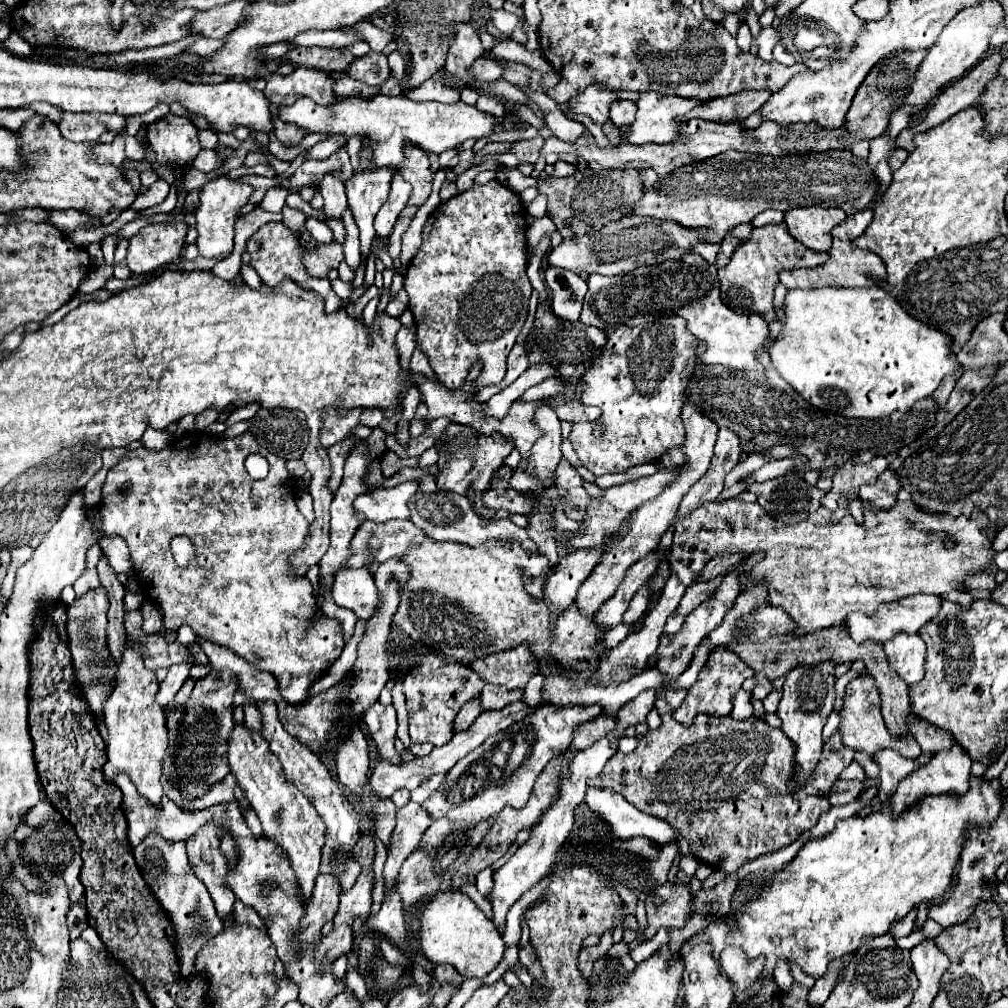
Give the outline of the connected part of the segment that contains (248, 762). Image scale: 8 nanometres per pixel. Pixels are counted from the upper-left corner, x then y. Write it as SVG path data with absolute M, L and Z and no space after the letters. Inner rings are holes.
M235 724L227 746L229 772L235 776L237 786L245 792L251 808L257 812L265 836L269 836L289 856L291 866L299 878L303 896L311 900L313 882L319 874L321 848L327 828L323 826L315 806L311 806L311 800L305 794L299 794L299 790L283 778L283 768L279 766L279 760L269 752L269 746L267 742L263 742L263 736L259 732L251 732L245 724ZM277 812L281 814L279 826L275 822Z

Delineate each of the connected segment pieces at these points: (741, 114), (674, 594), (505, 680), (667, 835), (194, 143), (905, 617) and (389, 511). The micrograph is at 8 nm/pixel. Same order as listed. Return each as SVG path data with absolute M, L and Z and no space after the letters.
M743 90L739 94L731 94L725 98L713 98L705 104L693 108L683 122L691 118L705 118L705 120L717 120L717 122L739 122L745 120L749 114L759 110L771 98L769 90Z
M671 574L669 580L667 580L667 584L665 584L665 588L663 588L663 592L661 592L661 596L659 596L657 606L645 616L641 630L631 632L619 646L615 646L615 648L603 658L603 662L601 662L599 670L597 670L597 676L601 678L601 684L625 682L625 680L629 680L631 676L639 674L639 672L649 664L649 658L655 656L657 646L659 646L659 640L661 640L661 636L663 636L665 620L675 612L675 608L679 606L679 600L683 598L685 590L687 590L687 586L683 586L683 582L679 582L679 578L675 578L675 574Z
M519 644L511 650L489 654L481 660L471 662L471 670L475 670L485 682L495 686L525 688L531 674L539 672L539 660L529 650L529 644Z
M589 788L587 794L585 794L585 804L587 804L589 812L593 816L597 816L599 820L605 820L611 826L613 836L617 836L621 840L629 840L633 836L647 836L647 838L653 838L661 846L665 846L665 844L677 844L679 842L679 834L675 834L675 828L673 826L667 826L667 822L663 822L663 820L659 820L659 818L655 818L651 814L645 814L645 812L637 810L621 794L615 794L611 790Z
M167 114L163 120L147 126L147 144L155 150L159 164L177 160L179 166L185 166L191 164L201 150L195 124L187 116L175 114Z
M915 594L911 598L901 598L897 602L889 602L883 604L873 616L865 616L865 614L851 614L845 620L845 626L849 628L849 634L855 642L865 642L865 640L879 640L879 642L887 642L889 638L893 638L893 634L897 632L907 632L907 634L917 634L931 618L935 618L939 614L939 606L943 604L943 598L939 596L929 596L929 594Z
M407 480L393 488L377 488L371 494L361 494L355 500L355 510L363 512L367 520L387 522L393 518L409 518L407 502L415 494L419 480Z

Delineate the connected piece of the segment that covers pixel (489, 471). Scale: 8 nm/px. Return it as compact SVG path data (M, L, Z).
M449 424L445 428L445 432L441 434L441 440L435 444L435 448L439 450L439 476L437 476L437 484L441 490L451 490L457 494L467 494L469 484L475 486L477 492L477 500L475 506L479 510L479 514L483 518L493 518L493 510L487 510L481 502L481 492L485 492L489 488L489 480L493 476L495 470L501 468L503 460L509 456L509 452L513 450L513 444L507 442L501 434L477 434L471 426L463 426L463 424Z

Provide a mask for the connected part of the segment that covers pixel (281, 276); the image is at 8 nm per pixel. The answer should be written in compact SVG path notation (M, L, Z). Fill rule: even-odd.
M271 222L261 226L247 242L247 252L251 254L251 266L257 270L257 274L261 276L261 280L267 286L279 286L285 278L297 282L301 288L305 290L313 290L317 292L323 300L325 300L325 310L335 312L343 300L333 292L331 282L327 278L311 278L305 270L303 270L303 246L299 244L299 240L293 236L293 232L289 228L285 228L281 222Z

